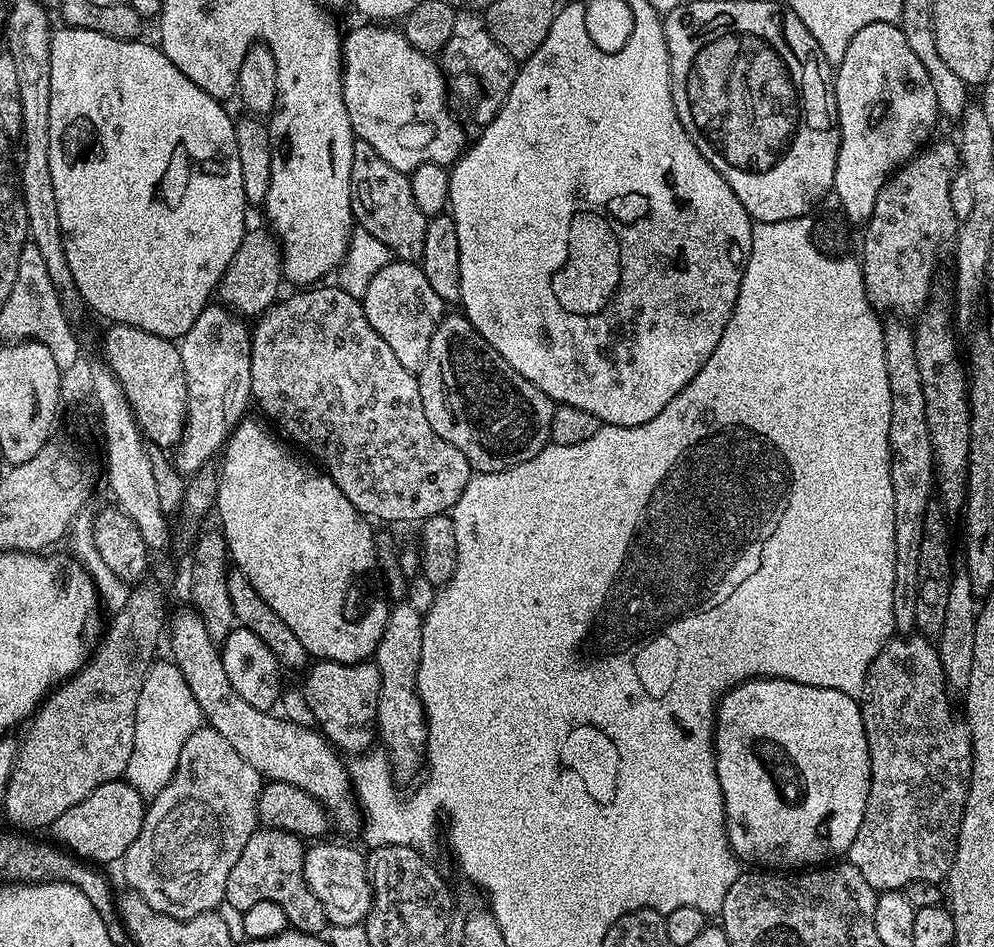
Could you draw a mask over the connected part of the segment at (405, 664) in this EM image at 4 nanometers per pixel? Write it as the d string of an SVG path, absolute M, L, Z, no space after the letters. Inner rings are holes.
M406 602L393 603L388 609L386 630L382 630L374 657L380 675L376 730L379 743L380 740L384 743L381 744L383 751L388 753L388 762L392 765L392 774L397 781L415 781L426 764L428 719L420 695L416 692L418 658L422 658L423 625L424 617L414 610L414 606Z

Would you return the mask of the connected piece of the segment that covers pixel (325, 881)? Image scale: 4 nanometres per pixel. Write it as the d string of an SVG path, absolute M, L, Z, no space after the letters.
M316 842L316 844L307 849L304 853L304 877L308 883L308 888L322 902L322 910L326 910L326 918L329 925L354 926L363 924L370 906L372 905L372 882L370 879L370 869L362 851L351 848L348 844L324 844L328 842Z

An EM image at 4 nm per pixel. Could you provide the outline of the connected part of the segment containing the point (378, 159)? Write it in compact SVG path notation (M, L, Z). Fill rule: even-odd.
M353 139L352 145L354 158L350 158L350 198L353 221L359 227L369 231L374 238L378 238L395 259L418 262L422 258L422 248L426 246L426 226L429 217L424 216L414 202L414 194L410 190L408 181L409 173L394 170L394 166L390 166L390 162L386 162L386 158L382 158L378 150L370 146L370 142Z

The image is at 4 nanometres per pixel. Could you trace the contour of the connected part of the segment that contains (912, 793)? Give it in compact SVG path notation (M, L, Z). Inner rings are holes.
M900 634L889 640L864 679L858 703L872 763L870 794L862 826L854 834L846 860L877 893L902 890L910 882L935 884L943 881L952 869L972 777L972 735L967 719L956 717L948 696L949 686L944 680L936 644L919 634Z

